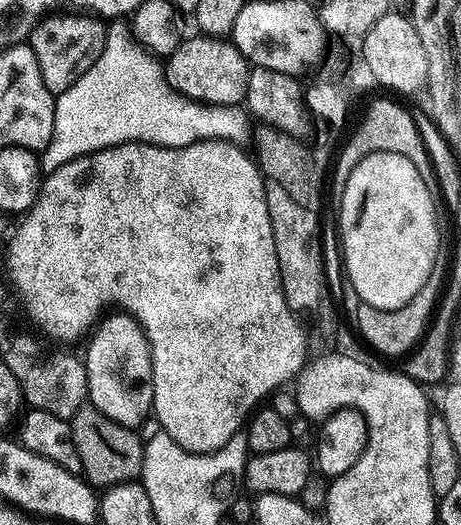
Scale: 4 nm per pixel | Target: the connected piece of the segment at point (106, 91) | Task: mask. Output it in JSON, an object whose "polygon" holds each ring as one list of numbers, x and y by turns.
{"polygon":[[114,19,106,25,104,51,100,51,100,59,96,59,96,63,92,63,92,67,88,67,88,71,84,71,84,75,68,87,68,91,55,96,52,139,41,150,40,169,43,174,48,174,77,157,99,153,102,149,111,149,113,145,141,143,179,149,197,141,231,141,233,145,245,146,251,137,252,118,245,108,204,105,177,93,168,83,163,62,139,43,125,20]]}

